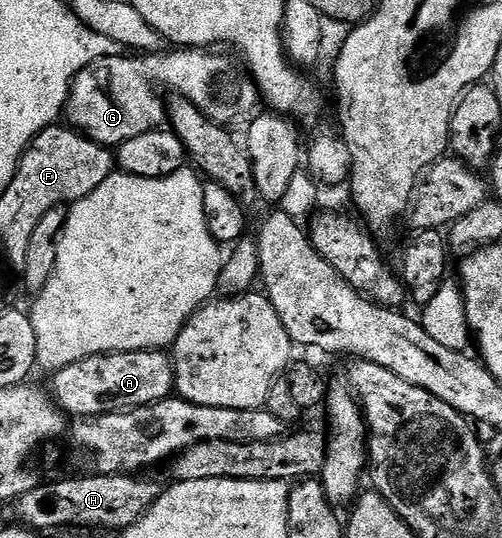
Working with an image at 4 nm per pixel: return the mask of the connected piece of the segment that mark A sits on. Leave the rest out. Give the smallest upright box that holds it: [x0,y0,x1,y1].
[48,348,174,417]

